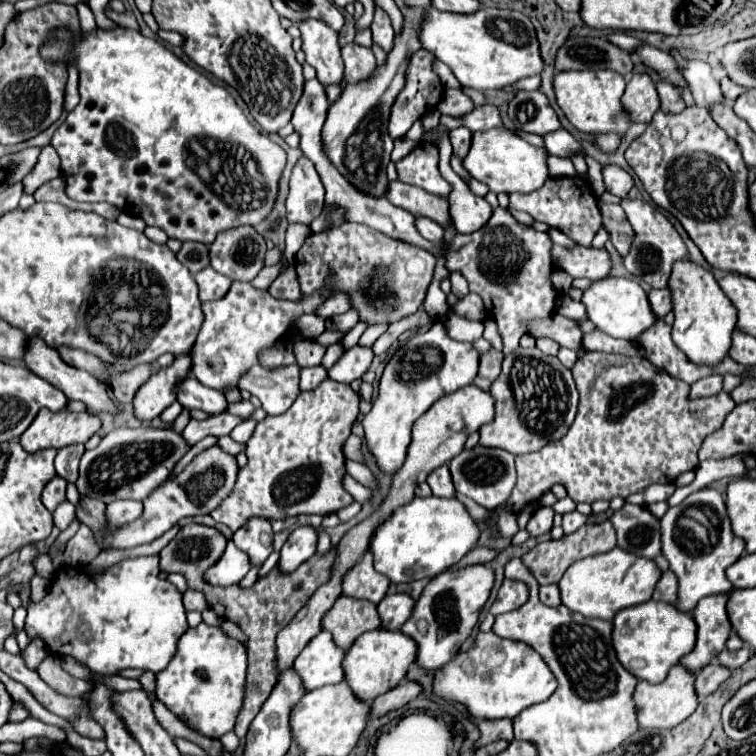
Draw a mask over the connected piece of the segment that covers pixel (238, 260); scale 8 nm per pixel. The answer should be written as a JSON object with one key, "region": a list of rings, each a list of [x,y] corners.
{"region":[[[235,227],[217,235],[209,245],[211,267],[231,281],[253,281],[263,269],[265,237],[253,227]]]}

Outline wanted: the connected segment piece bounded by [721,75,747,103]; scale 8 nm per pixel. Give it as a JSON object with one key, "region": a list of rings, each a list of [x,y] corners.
{"region":[[[727,75],[725,77],[721,77],[721,87],[723,87],[723,95],[727,97],[727,101],[735,101],[743,91],[747,91],[745,87],[741,87],[741,85],[737,85],[735,81],[731,81]]]}

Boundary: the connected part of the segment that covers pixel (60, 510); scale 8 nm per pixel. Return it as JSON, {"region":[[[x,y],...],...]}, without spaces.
{"region":[[[63,501],[52,515],[55,527],[59,531],[65,531],[69,527],[69,523],[75,519],[75,505],[69,501]]]}

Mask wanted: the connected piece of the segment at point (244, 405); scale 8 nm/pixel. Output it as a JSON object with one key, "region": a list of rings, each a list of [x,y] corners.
{"region":[[[241,401],[241,403],[231,403],[227,411],[231,411],[231,413],[233,413],[233,415],[237,415],[237,417],[247,419],[247,417],[251,417],[251,415],[253,415],[255,407],[253,407],[249,401]]]}

